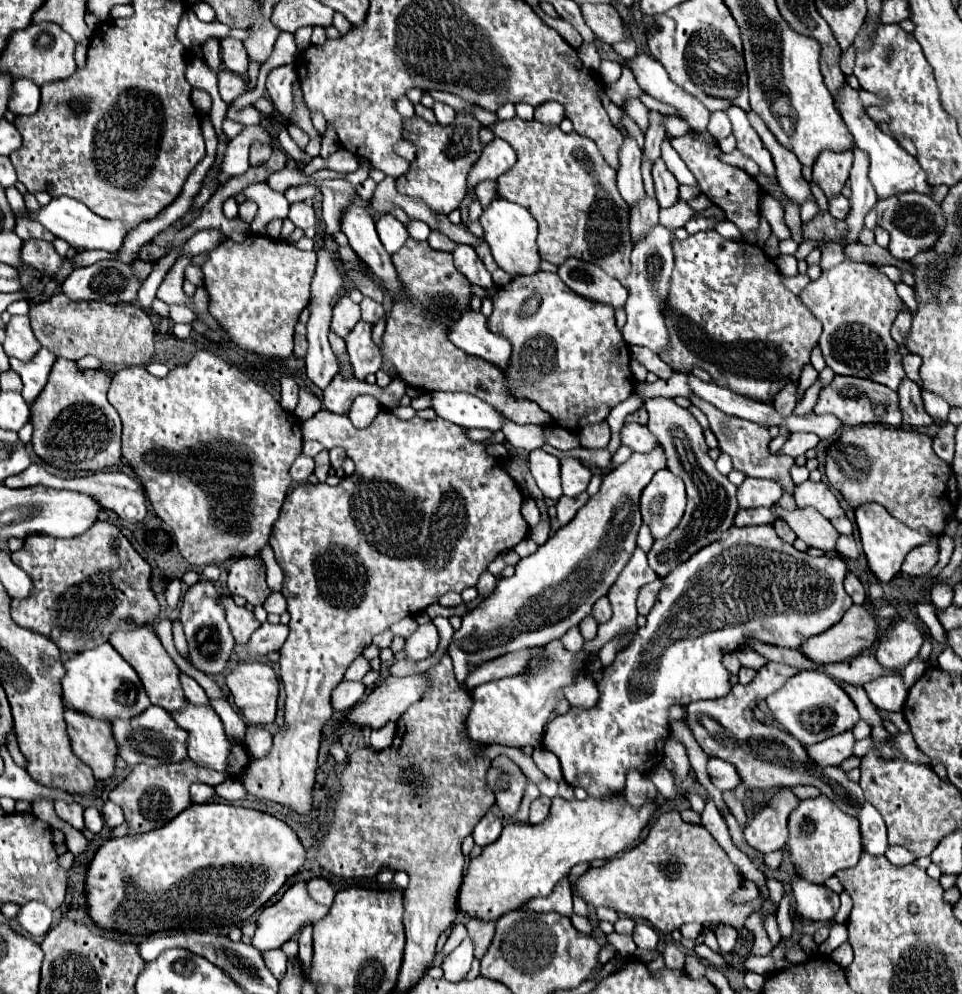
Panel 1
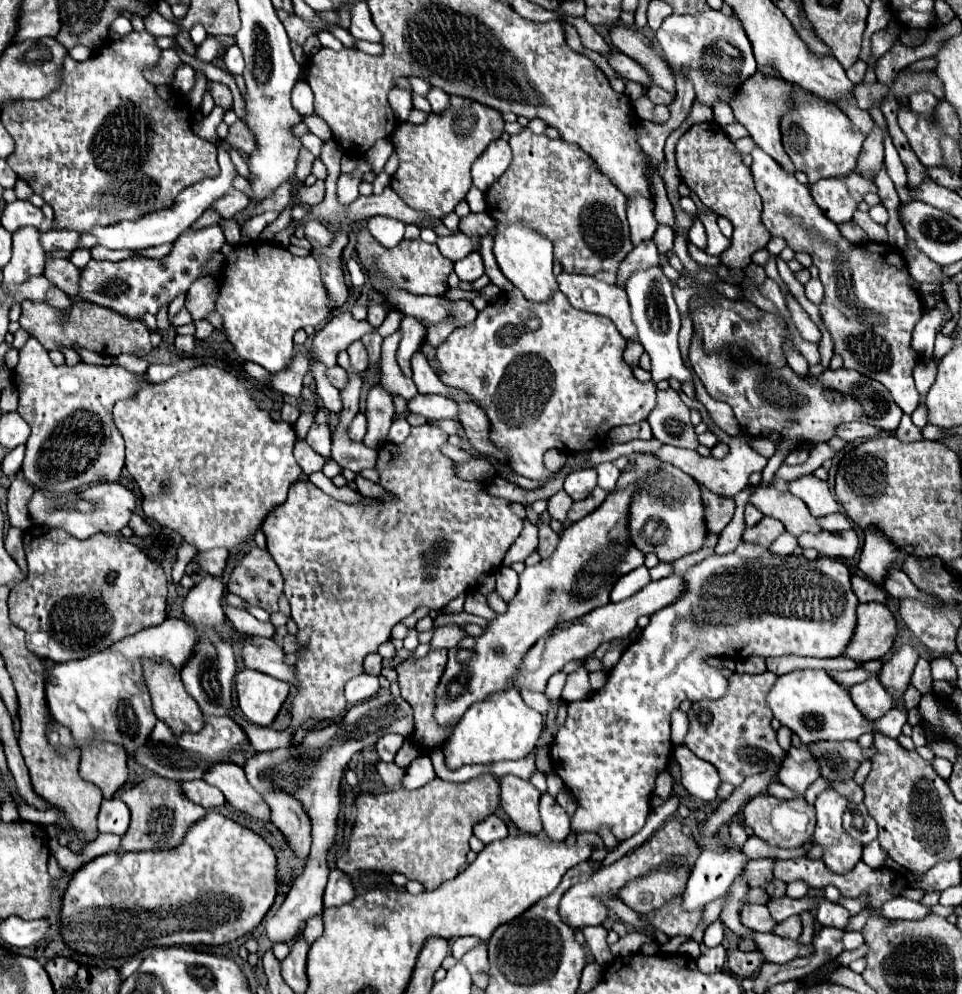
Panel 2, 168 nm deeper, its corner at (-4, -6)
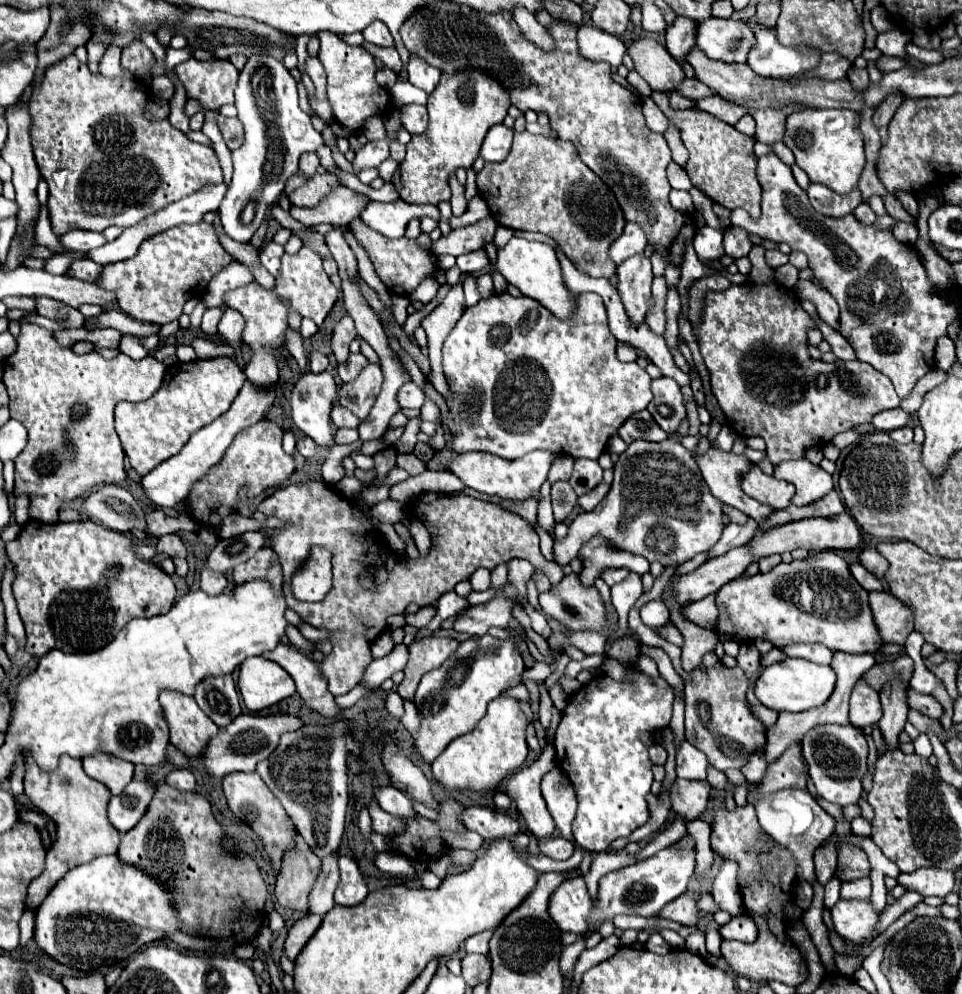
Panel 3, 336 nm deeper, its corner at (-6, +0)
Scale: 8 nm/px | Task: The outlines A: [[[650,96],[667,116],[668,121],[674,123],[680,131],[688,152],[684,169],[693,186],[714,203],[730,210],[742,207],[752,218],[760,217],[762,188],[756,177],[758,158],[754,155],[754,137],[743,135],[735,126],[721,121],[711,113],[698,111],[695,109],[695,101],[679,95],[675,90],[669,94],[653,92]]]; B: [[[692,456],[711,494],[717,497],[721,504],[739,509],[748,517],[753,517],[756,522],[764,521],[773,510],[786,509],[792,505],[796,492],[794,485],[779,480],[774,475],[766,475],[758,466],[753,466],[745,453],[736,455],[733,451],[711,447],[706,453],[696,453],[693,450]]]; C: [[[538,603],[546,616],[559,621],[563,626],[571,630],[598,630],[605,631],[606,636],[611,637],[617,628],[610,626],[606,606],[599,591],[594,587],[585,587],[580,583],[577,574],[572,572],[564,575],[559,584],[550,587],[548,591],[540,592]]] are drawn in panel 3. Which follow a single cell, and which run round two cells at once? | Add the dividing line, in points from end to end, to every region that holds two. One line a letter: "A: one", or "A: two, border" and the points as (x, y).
A: two, border (668, 94), (668, 104), (672, 108), (678, 110), (694, 108)
B: two, border (754, 466), (742, 477), (741, 488), (752, 498), (767, 504), (773, 509)
C: one

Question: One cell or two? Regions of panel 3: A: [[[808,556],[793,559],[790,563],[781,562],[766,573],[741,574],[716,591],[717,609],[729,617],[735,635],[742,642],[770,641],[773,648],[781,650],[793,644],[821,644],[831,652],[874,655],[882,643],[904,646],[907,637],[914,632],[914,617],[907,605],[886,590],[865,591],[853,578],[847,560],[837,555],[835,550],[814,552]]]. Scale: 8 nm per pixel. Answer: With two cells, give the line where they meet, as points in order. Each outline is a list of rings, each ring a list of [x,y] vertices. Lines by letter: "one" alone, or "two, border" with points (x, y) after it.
A: two, border (868, 592), (867, 603), (871, 612), (871, 619), (874, 622), (877, 636), (883, 642)

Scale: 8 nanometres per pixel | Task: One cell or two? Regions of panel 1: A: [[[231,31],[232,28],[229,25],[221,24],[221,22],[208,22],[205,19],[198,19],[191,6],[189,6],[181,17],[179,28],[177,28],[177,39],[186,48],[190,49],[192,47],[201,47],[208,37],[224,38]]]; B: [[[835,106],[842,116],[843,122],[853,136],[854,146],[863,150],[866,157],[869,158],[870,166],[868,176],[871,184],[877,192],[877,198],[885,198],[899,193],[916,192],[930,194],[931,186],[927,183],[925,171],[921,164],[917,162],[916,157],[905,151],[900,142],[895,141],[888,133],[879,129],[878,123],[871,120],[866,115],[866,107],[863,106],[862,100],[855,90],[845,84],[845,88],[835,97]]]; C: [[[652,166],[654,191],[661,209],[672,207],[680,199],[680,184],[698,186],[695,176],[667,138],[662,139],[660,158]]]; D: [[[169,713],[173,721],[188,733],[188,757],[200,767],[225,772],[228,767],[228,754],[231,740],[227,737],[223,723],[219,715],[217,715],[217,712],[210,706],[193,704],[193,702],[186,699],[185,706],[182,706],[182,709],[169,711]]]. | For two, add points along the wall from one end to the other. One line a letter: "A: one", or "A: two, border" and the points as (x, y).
A: one
B: one
C: two, border (660, 157), (669, 171), (679, 184)
D: one

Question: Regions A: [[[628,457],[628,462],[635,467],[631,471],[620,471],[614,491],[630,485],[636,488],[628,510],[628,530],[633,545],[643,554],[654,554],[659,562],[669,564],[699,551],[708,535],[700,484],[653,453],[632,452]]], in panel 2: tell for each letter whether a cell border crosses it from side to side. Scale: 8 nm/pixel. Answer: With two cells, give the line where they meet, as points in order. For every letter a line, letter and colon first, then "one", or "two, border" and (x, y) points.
A: one

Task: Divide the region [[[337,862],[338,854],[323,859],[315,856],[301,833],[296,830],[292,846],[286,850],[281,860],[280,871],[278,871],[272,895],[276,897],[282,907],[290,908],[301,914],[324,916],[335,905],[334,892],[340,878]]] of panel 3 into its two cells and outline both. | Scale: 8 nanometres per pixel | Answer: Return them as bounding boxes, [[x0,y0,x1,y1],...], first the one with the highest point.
[[274,833,322,914],[308,854,340,916]]

